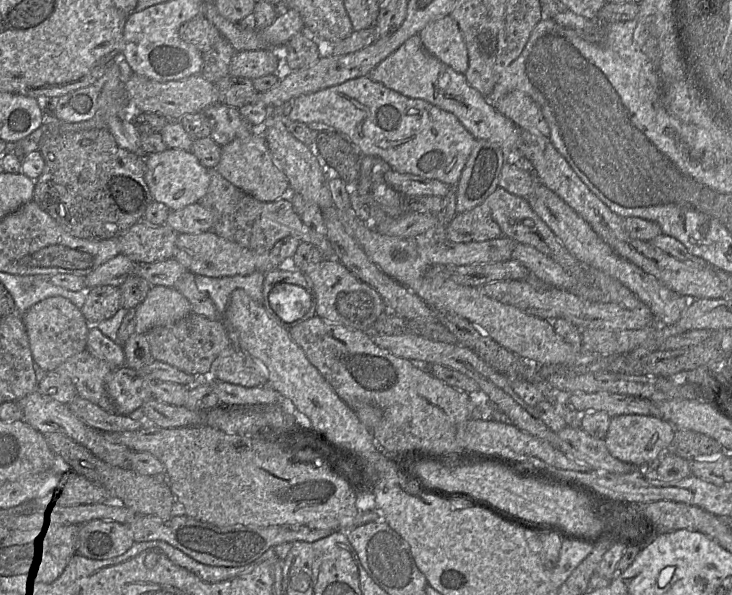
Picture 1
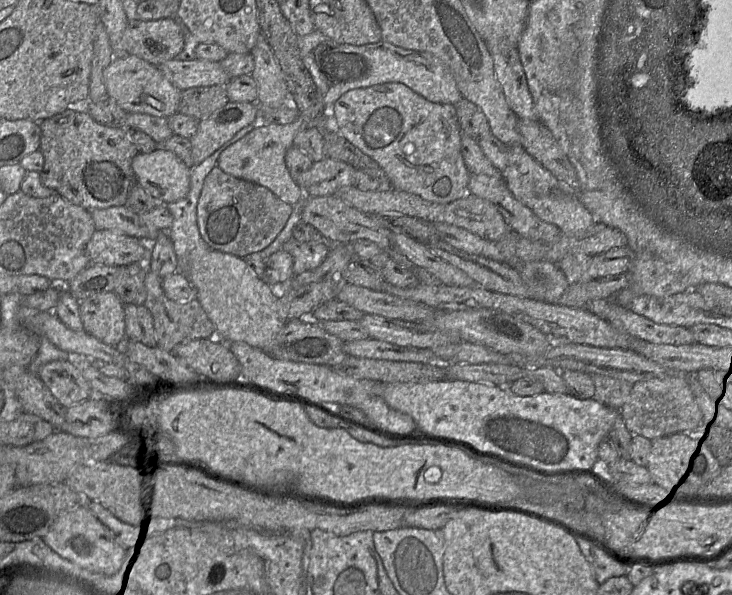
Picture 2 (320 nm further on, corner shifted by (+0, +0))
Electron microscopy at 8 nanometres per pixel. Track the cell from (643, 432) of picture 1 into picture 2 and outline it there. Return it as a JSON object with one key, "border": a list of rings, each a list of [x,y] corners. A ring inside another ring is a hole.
{"border":[[[685,432],[652,438],[646,468],[653,482],[667,491],[687,482],[687,466],[694,454],[694,442]]]}

